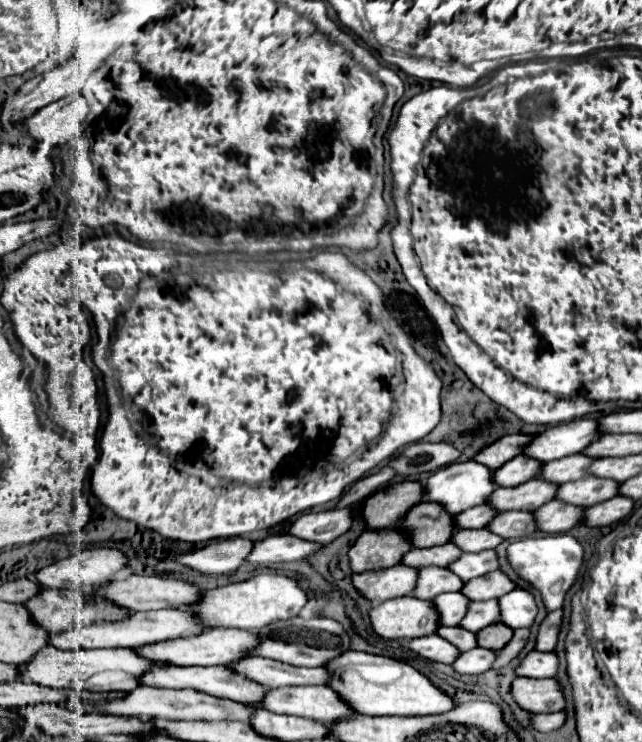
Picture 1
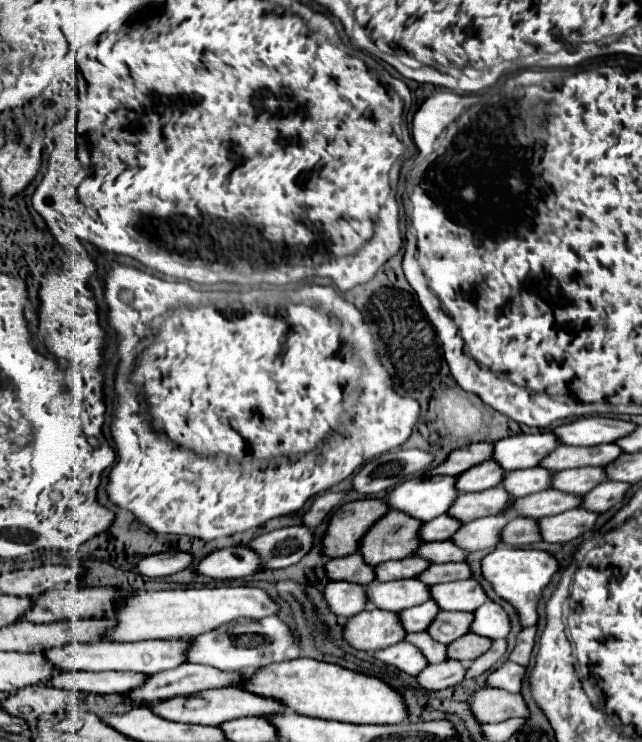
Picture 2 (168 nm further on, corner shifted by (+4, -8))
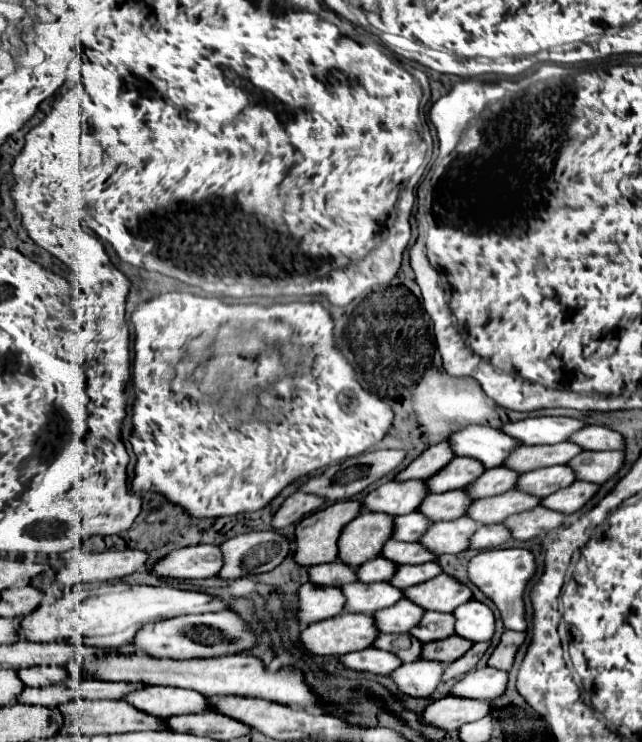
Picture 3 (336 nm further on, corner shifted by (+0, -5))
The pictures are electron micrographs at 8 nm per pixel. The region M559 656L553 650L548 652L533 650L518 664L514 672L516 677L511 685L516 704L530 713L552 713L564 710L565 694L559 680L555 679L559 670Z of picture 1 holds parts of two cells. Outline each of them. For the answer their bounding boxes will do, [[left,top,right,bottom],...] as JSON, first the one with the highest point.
[[516,650,559,679],[511,677,565,713]]

